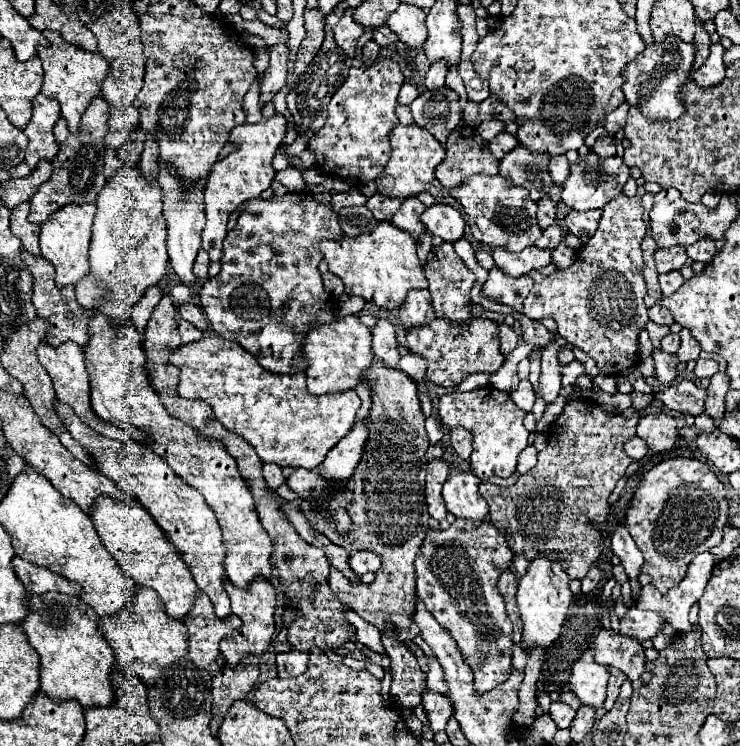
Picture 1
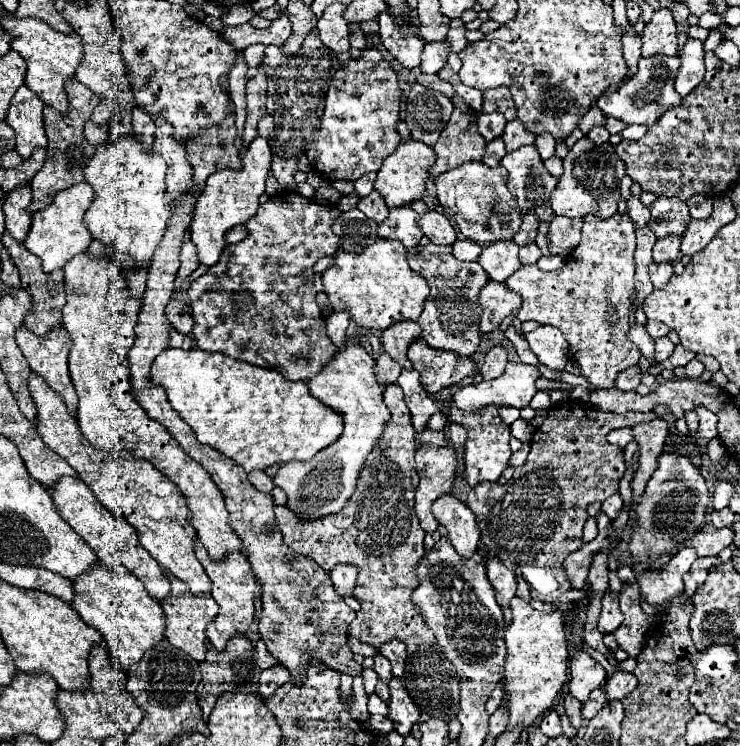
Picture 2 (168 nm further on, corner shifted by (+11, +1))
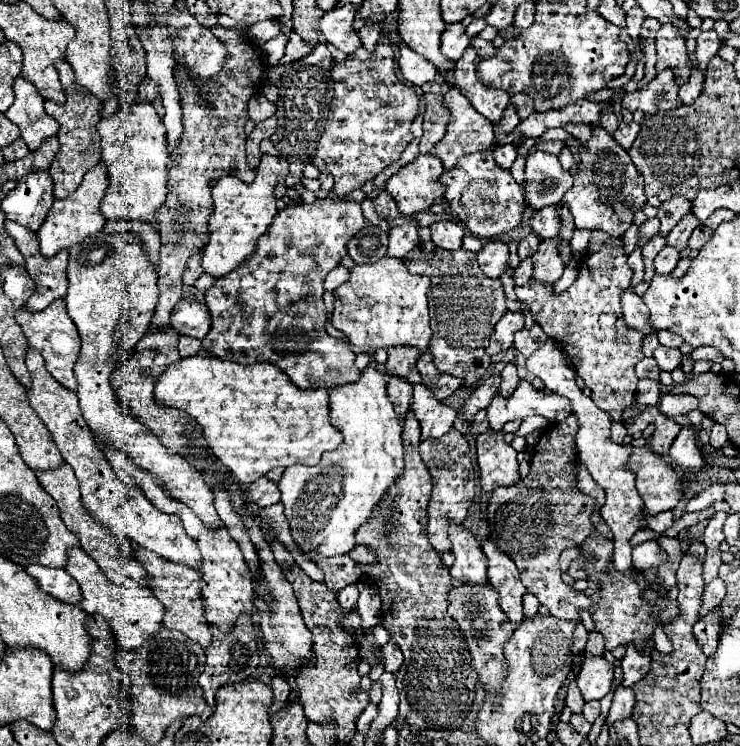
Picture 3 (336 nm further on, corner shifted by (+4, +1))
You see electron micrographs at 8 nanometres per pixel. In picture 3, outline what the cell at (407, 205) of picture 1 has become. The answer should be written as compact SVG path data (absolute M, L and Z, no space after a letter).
M414 220L394 226L388 232L388 256L402 258L406 252L410 252L418 244L418 226Z

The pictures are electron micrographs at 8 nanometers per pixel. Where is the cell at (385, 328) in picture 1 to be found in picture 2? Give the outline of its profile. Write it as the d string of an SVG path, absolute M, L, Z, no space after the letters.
M389 354L377 356L375 362L377 362L377 382L379 382L379 384L397 382L399 372L401 372L401 366L399 366Z

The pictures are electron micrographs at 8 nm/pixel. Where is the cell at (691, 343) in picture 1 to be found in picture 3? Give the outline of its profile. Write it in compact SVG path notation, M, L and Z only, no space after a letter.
M702 346L702 348L696 348L690 356L684 356L682 360L710 360L710 362L722 362L724 360L724 354L718 350L718 348L714 348L714 346Z

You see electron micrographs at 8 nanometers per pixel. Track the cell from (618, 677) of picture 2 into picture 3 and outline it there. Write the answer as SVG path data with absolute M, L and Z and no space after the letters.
M620 686L616 692L614 692L614 698L612 698L612 706L610 706L610 712L608 712L608 726L612 726L614 722L618 720L626 720L632 716L632 708L634 708L634 692L632 688L624 688Z

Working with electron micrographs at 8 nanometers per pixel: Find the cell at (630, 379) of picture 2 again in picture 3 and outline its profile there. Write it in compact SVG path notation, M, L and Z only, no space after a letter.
M644 358L636 364L636 376L638 378L652 378L652 380L658 380L660 376L660 368L656 364L654 358Z

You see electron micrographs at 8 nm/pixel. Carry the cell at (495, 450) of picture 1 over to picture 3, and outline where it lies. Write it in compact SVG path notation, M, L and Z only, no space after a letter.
M484 432L476 436L480 486L492 492L500 486L512 486L520 480L516 450L504 442L504 432Z

